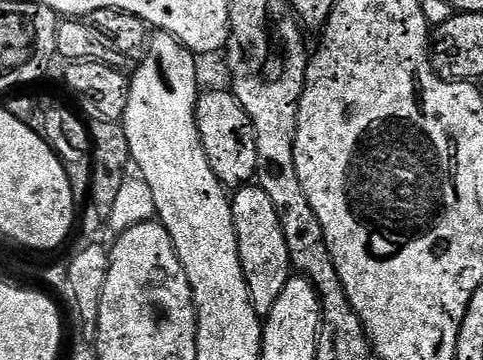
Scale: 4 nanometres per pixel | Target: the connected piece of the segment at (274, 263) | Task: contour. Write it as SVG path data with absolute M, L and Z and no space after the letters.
M242 185L231 194L230 200L242 275L246 275L250 303L256 314L263 319L272 310L278 295L282 295L282 287L286 287L288 278L294 273L290 251L286 251L286 235L282 235L282 223L278 223L278 211L274 211L270 195L266 195L260 185Z

